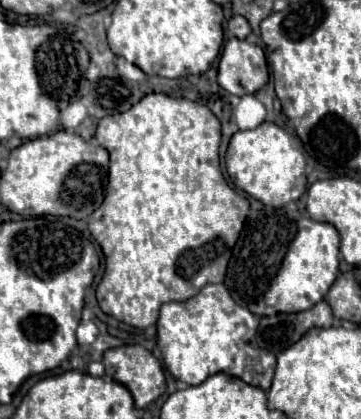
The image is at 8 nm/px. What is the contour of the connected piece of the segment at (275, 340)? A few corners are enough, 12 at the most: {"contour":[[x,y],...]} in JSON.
{"contour":[[325,300],[303,312],[263,316],[257,344],[273,354],[311,326],[327,328]]}

